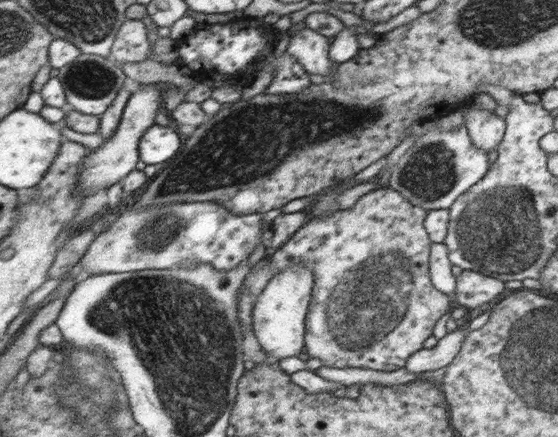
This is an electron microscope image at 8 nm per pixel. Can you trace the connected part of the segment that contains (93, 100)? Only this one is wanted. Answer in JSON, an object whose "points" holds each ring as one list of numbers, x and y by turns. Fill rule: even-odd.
{"points":[[82,54,73,63,59,70,58,78,66,88,66,98,75,111,101,117,117,99,128,76,112,58]]}

